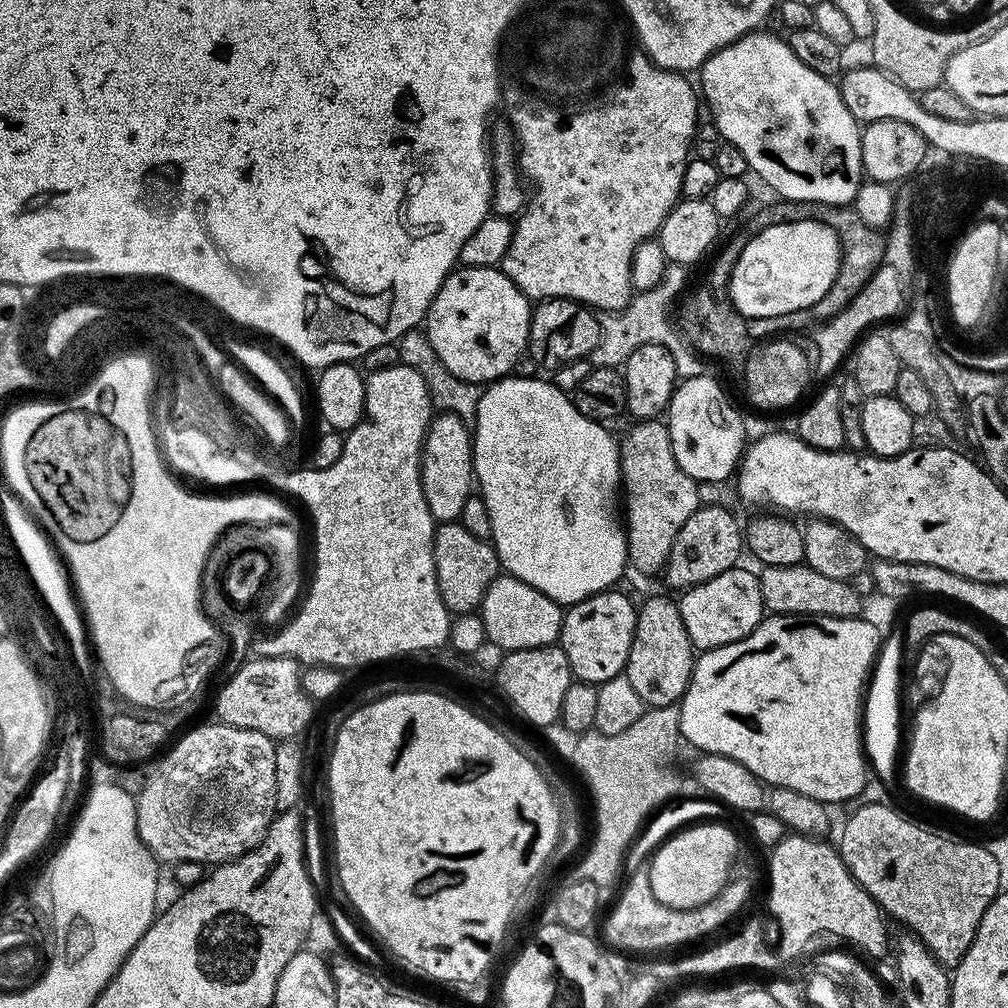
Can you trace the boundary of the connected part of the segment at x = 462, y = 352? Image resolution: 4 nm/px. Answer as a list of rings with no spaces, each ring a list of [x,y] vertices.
[[[460,266],[449,272],[428,308],[428,341],[450,374],[467,384],[487,386],[509,375],[525,355],[532,309],[528,297],[499,267]]]

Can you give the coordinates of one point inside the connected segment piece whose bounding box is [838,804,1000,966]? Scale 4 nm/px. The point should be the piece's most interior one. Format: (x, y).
(939, 888)

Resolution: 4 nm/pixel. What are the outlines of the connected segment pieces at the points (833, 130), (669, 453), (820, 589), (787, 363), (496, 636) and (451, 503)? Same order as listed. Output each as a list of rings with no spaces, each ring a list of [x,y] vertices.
[[[764,31],[750,32],[747,36],[743,36],[741,40],[735,40],[732,44],[720,48],[698,69],[698,77],[700,76],[698,88],[706,101],[707,111],[708,108],[712,111],[712,116],[716,119],[716,128],[724,135],[723,139],[729,144],[738,146],[738,150],[742,150],[749,169],[753,173],[757,172],[777,192],[777,197],[785,200],[805,200],[811,204],[851,205],[858,194],[862,181],[865,179],[864,167],[862,166],[862,150],[860,149],[861,125],[850,114],[850,110],[846,110],[846,102],[842,102],[839,87],[829,77],[814,74],[814,70],[810,70],[810,66],[798,62],[798,58],[794,58],[794,50],[790,50],[787,39],[780,37],[779,40],[778,37],[771,36],[770,33]]]
[[[659,419],[642,420],[631,425],[633,428],[625,434],[620,446],[620,483],[622,485],[622,508],[628,511],[626,516],[626,535],[628,537],[628,562],[644,576],[652,576],[661,571],[672,555],[674,538],[678,538],[678,530],[686,526],[686,518],[701,507],[701,485],[682,466],[678,466],[678,458],[674,458],[674,450],[670,442],[667,423]]]
[[[807,564],[794,566],[764,566],[759,569],[758,579],[765,609],[777,616],[829,616],[830,618],[856,618],[861,615],[862,593],[855,588],[855,583],[830,578],[827,574],[818,574],[818,570]]]
[[[773,338],[757,343],[745,361],[744,392],[756,408],[788,408],[808,388],[814,377],[814,356],[796,338]]]
[[[507,574],[497,576],[482,598],[478,614],[484,623],[484,635],[504,652],[527,648],[547,648],[560,638],[561,605],[526,582]]]
[[[440,414],[428,427],[428,435],[424,437],[424,451],[420,454],[420,481],[422,494],[426,494],[426,506],[430,506],[430,514],[437,522],[456,522],[462,514],[462,505],[466,498],[474,492],[474,473],[472,471],[472,432],[469,425],[459,416]]]

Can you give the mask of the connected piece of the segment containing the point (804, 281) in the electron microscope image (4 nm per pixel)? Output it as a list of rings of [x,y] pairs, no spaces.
[[[792,221],[770,226],[742,250],[729,280],[729,301],[745,318],[770,318],[814,306],[830,290],[841,255],[840,239],[828,224]]]

